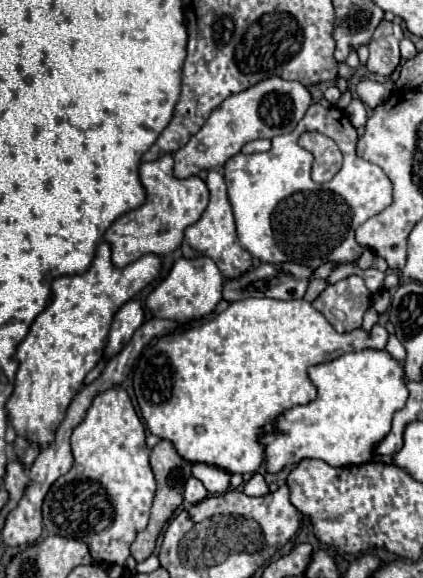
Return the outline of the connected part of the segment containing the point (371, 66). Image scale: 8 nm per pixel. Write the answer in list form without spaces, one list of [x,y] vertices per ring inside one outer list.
[[[382,21],[380,27],[374,33],[374,39],[370,41],[370,57],[366,63],[366,69],[370,73],[388,77],[396,71],[400,65],[400,41],[402,41],[402,27],[390,21]]]

